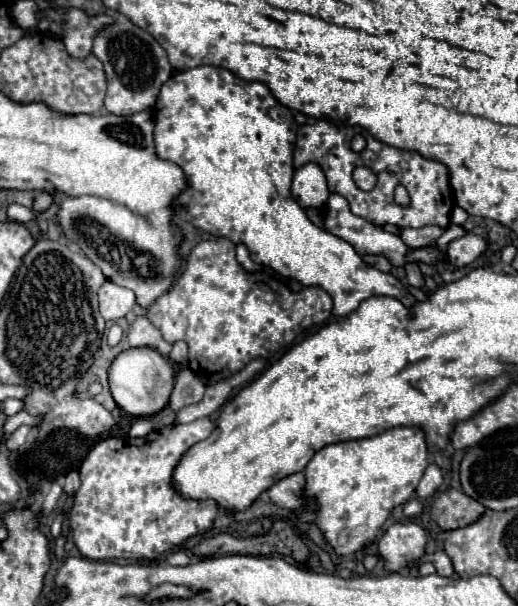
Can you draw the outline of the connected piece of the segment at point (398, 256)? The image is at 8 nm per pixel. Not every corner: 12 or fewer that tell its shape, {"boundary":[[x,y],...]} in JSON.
{"boundary":[[338,193],[326,201],[324,229],[360,255],[392,265],[444,259],[438,249],[408,249],[398,235],[350,211]]}

